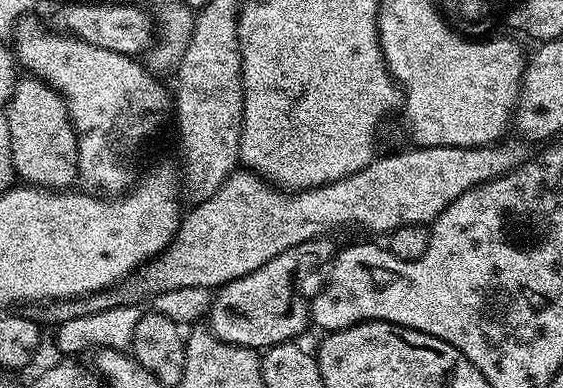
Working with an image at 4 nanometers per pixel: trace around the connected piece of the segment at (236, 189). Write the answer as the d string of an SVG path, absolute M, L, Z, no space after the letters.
M513 137L508 143L488 147L422 147L411 146L411 151L398 151L395 155L379 154L364 169L344 177L340 181L332 181L328 185L310 187L307 191L287 191L275 187L273 183L245 169L235 169L232 174L202 203L193 204L190 212L181 216L178 231L173 241L167 245L155 259L143 263L129 279L111 287L108 291L98 291L94 295L83 295L81 299L55 299L47 303L23 304L20 313L26 320L32 320L41 326L57 327L64 321L72 321L72 317L84 317L88 313L100 313L113 307L128 307L141 304L141 299L153 300L156 295L163 295L172 289L192 289L205 287L217 289L225 283L236 281L256 269L260 265L268 265L272 257L280 257L284 249L292 249L292 245L304 245L304 241L333 236L333 231L341 227L359 227L362 231L375 231L385 236L404 225L433 224L435 219L460 197L460 193L468 193L481 183L492 181L532 158L531 144L521 137Z

